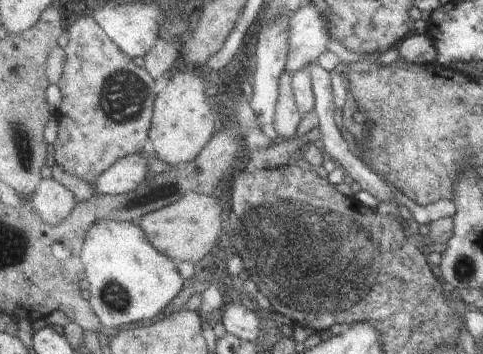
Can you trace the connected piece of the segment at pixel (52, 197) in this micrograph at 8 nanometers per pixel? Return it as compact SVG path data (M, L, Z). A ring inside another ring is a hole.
M55 179L43 180L36 191L33 202L34 208L50 224L57 225L69 219L78 208L75 193L61 185Z

